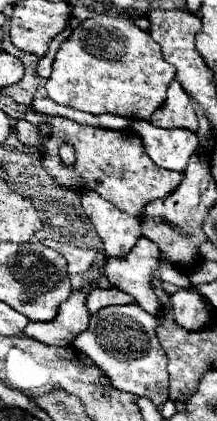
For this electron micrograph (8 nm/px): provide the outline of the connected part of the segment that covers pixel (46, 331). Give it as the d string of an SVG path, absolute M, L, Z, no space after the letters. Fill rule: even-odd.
M76 289L58 307L58 315L48 323L28 323L24 329L26 337L38 339L44 345L68 347L84 329L88 329L90 313L86 309L88 289Z

